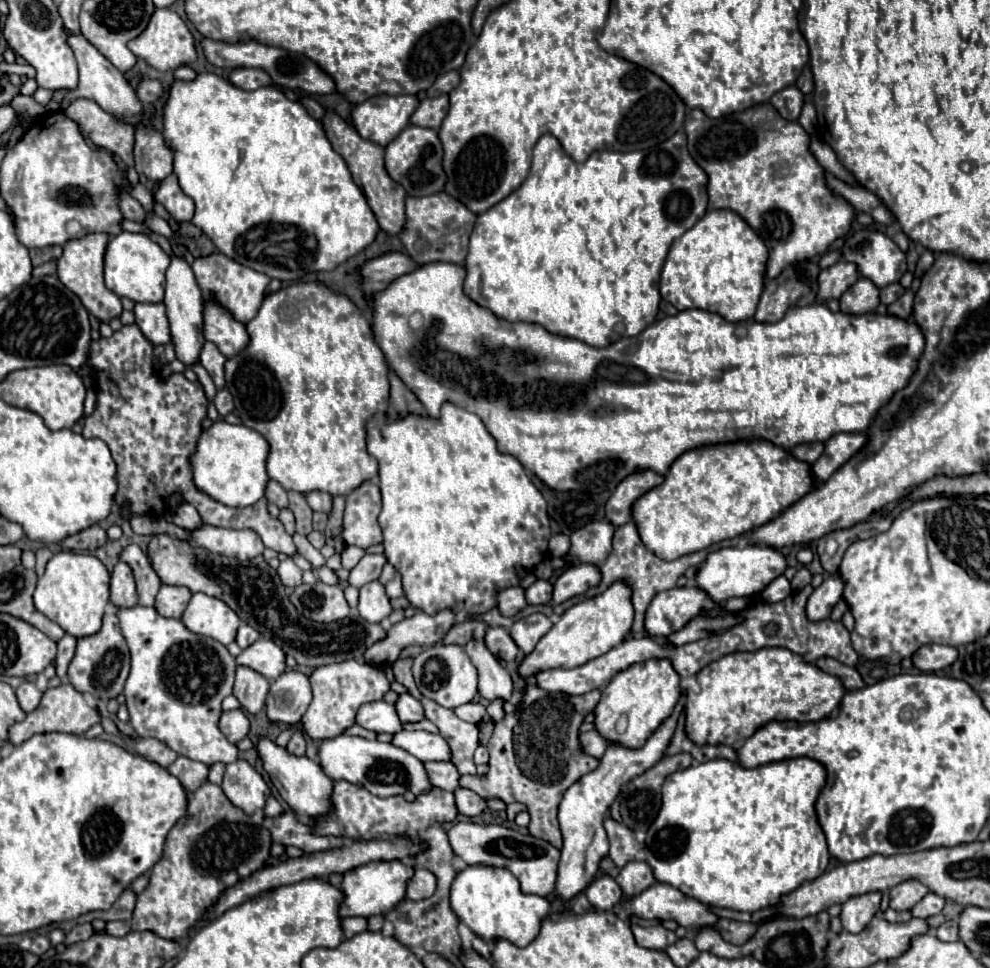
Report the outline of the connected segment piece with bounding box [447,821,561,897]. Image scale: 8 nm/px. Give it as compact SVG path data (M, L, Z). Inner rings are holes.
M471 821L453 823L447 831L453 851L467 863L467 865L487 865L487 867L503 867L511 871L517 881L521 883L523 893L535 893L547 897L555 889L555 869L559 865L561 851L551 843L523 835L515 829L503 825L477 825Z

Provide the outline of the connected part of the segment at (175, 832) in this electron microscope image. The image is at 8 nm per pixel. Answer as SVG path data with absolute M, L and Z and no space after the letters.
M209 781L201 785L191 795L187 813L189 817L171 829L163 859L149 871L149 885L133 909L131 931L151 931L163 939L185 943L207 907L213 907L225 889L259 871L269 859L271 833L263 825L253 827L251 817L235 807L219 785Z

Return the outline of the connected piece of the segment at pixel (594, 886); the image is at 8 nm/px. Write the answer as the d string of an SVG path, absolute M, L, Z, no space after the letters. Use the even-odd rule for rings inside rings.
M601 875L597 877L585 891L587 899L591 901L591 905L599 911L611 911L615 907L615 901L619 901L619 897L623 897L621 887L615 883L613 877L609 875Z

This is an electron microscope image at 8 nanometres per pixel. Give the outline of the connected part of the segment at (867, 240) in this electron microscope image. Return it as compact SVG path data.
M857 231L843 247L843 259L855 261L859 273L879 287L897 283L907 271L905 253L879 231Z

